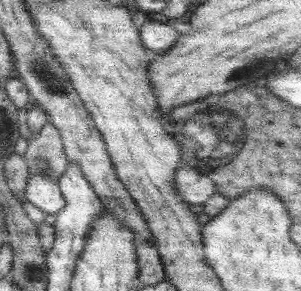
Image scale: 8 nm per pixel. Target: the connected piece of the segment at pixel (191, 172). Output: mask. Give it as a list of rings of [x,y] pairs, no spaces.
[[[183,167],[175,171],[175,191],[177,197],[189,207],[203,205],[209,197],[215,195],[215,183],[209,175],[199,173],[195,167]]]

